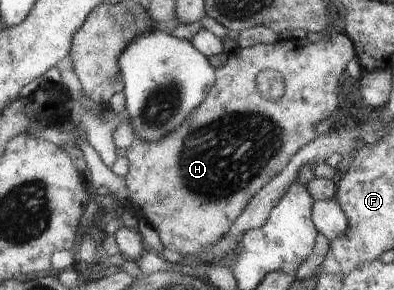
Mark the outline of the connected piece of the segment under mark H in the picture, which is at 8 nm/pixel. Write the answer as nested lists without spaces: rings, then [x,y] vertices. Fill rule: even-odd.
[[[345,32],[335,33],[332,37],[323,38],[318,42],[311,42],[306,37],[302,39],[286,39],[279,40],[275,44],[256,44],[251,48],[239,47],[232,52],[227,62],[216,69],[215,88],[207,94],[207,100],[203,102],[203,106],[199,106],[199,110],[195,110],[195,114],[191,114],[191,118],[187,118],[187,122],[183,122],[183,126],[179,126],[179,130],[175,130],[175,134],[167,134],[165,138],[161,138],[157,144],[147,142],[140,136],[136,136],[135,144],[125,150],[125,157],[130,162],[131,170],[126,176],[126,186],[129,192],[129,201],[131,205],[131,212],[135,213],[138,219],[142,219],[151,225],[157,232],[164,248],[173,250],[181,256],[201,256],[205,254],[212,246],[215,246],[223,237],[225,237],[235,224],[235,221],[242,216],[243,211],[250,204],[251,199],[261,190],[265,188],[278,174],[290,164],[291,158],[297,154],[305,145],[314,141],[320,134],[317,132],[316,127],[325,122],[330,117],[334,117],[337,113],[337,104],[339,104],[339,96],[337,92],[341,86],[343,74],[347,70],[347,64],[357,56],[355,52],[355,45],[352,38]],[[273,69],[281,72],[285,78],[285,96],[282,100],[271,102],[265,100],[257,88],[257,78],[263,70]]]

